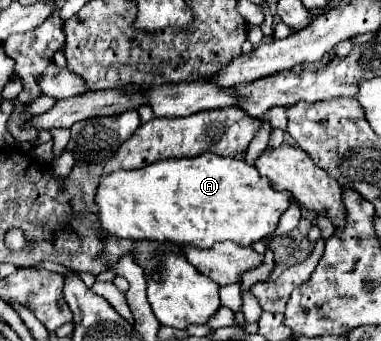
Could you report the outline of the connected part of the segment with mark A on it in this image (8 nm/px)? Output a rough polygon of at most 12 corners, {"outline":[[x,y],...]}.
{"outline":[[202,153],[102,177],[122,239],[252,245],[292,195]]}

